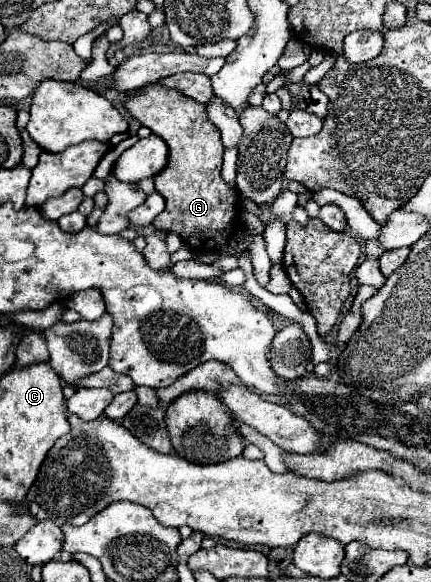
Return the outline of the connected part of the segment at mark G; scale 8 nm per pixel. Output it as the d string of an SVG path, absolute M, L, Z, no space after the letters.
M155 82L129 94L125 108L155 136L163 138L169 148L169 164L155 176L155 190L167 200L167 208L153 220L153 226L161 232L175 232L195 254L225 250L231 238L243 230L239 226L241 194L221 178L225 148L219 130L207 120L205 106Z

